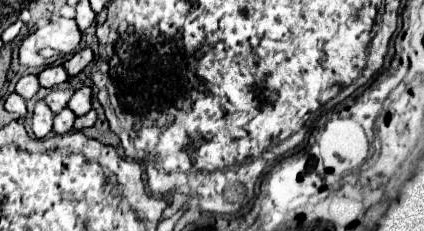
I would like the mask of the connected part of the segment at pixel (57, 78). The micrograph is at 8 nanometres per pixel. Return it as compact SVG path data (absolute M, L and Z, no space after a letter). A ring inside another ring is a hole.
M59 64L59 66L47 66L47 68L43 68L43 70L39 72L39 84L41 84L43 88L59 86L59 84L63 84L67 78L69 78L69 74L67 74L67 70L65 70L61 64Z

